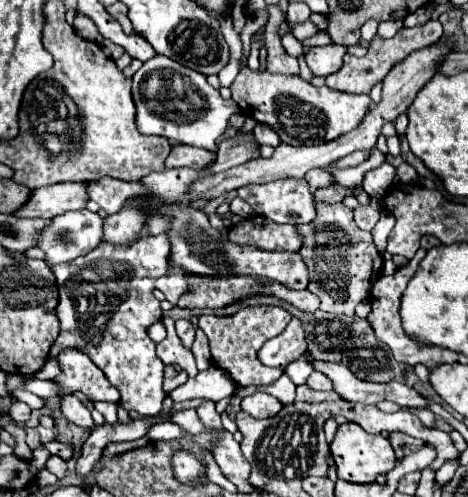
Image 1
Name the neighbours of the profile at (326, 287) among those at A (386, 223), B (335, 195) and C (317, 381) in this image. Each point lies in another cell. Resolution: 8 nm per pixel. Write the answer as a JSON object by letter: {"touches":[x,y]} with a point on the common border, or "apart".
{"A":{"touches":[374,243]},"B":{"touches":[328,203]},"C":"apart"}

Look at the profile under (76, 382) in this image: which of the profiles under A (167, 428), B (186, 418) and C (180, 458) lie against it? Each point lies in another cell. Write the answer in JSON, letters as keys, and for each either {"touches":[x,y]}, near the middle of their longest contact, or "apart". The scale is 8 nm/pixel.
{"A":"apart","B":"apart","C":"apart"}

